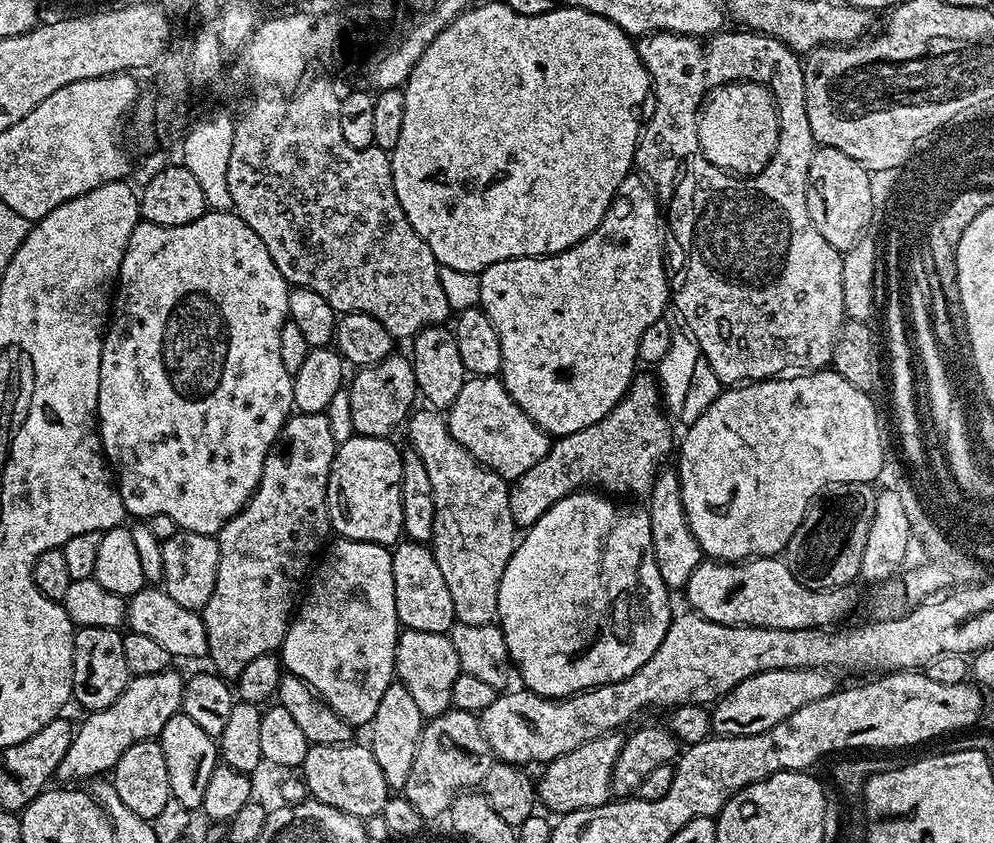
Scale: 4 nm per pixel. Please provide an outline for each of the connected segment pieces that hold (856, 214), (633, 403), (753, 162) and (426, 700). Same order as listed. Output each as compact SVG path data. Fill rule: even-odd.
M817 147L816 151L813 152L810 158L810 170L806 174L806 210L810 210L810 222L818 230L818 234L822 234L822 238L826 238L826 242L830 242L830 246L837 248L841 254L847 253L849 250L855 249L856 241L861 236L865 235L869 231L868 223L872 220L872 180L873 177L870 175L867 168L860 165L860 162L854 158L850 158L850 154L842 154L842 150L834 150L833 148L822 148Z
M655 375L633 376L627 394L612 407L606 418L594 422L594 426L586 426L586 430L553 439L546 458L511 481L508 490L510 514L517 529L526 530L538 522L554 502L572 492L603 490L620 498L647 497L657 472L661 471L664 456L674 452L672 424L668 419L670 416L662 403Z
M732 81L715 89L697 119L701 155L712 165L743 177L760 173L777 148L780 119L776 100L767 85Z
M404 628L396 638L396 671L399 683L406 686L406 690L414 697L414 703L418 710L425 716L441 716L452 707L452 691L454 690L454 678L461 674L458 654L455 653L454 646L445 633L430 634L426 630L410 630Z

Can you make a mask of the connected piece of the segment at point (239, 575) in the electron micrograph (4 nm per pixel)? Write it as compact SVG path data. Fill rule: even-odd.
M299 411L288 417L262 466L262 478L248 499L248 505L220 531L218 578L202 615L208 639L207 659L212 660L211 667L216 675L229 682L235 682L254 658L275 653L283 644L297 603L296 591L299 588L301 591L314 561L329 539L328 479L336 457L338 436L332 433L332 424L326 417L324 412Z

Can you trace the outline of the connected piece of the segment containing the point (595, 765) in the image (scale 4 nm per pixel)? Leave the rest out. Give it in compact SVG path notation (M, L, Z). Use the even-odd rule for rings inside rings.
M619 731L608 733L592 744L584 744L565 756L548 761L540 778L538 776L538 796L550 811L555 814L573 812L583 808L593 808L609 803L613 795L612 768L618 760L625 737ZM596 748L596 752L595 749Z

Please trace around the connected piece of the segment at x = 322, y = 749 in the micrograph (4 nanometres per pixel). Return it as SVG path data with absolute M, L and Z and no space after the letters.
M367 743L309 744L302 765L302 781L311 799L351 816L379 816L390 797L390 789L378 761Z

